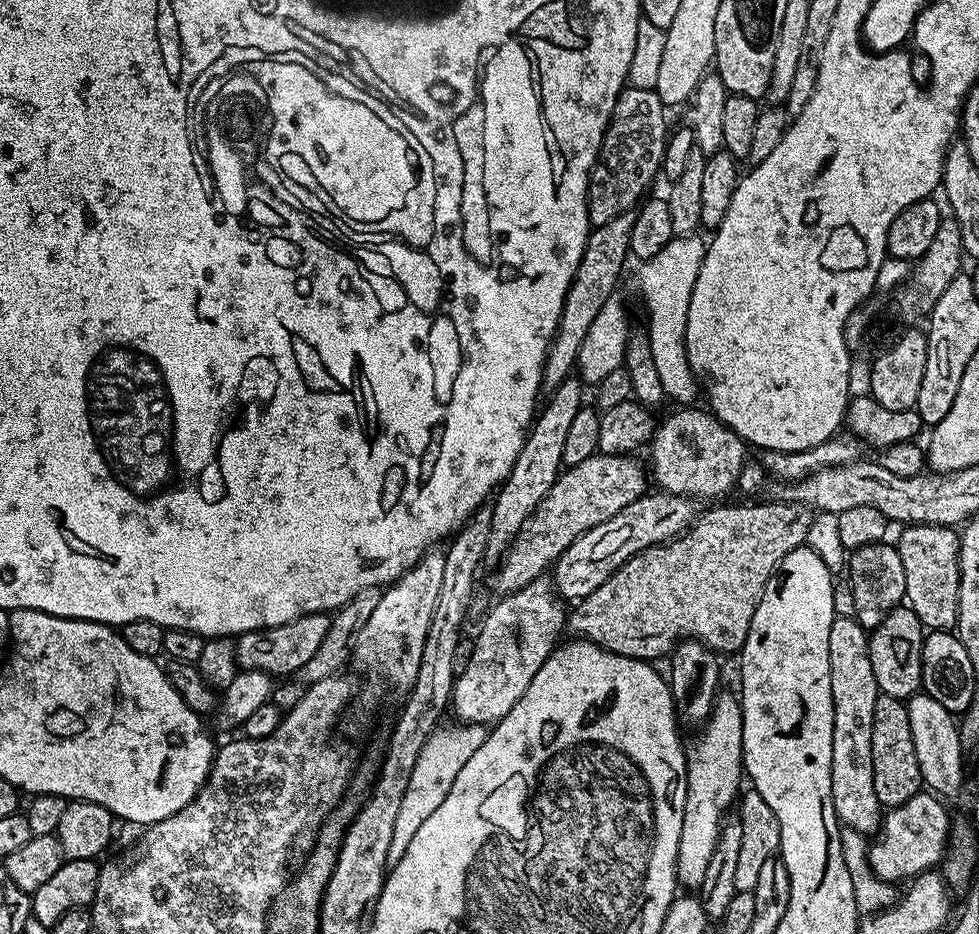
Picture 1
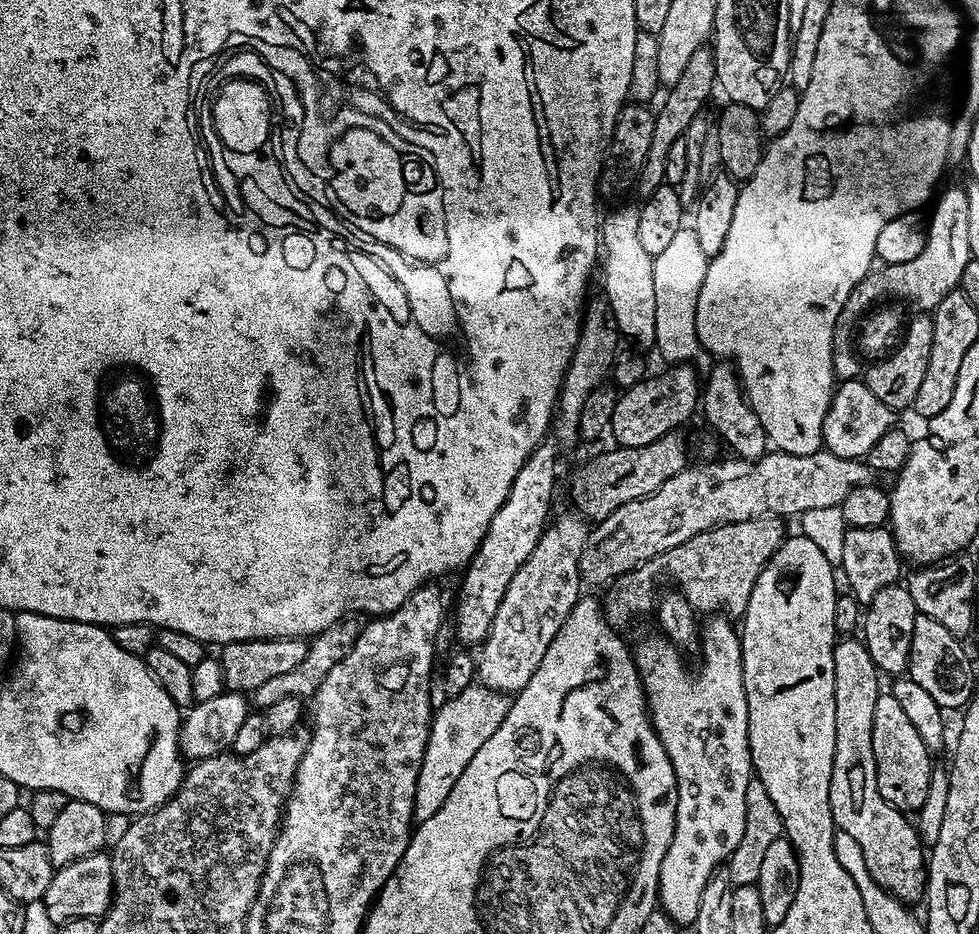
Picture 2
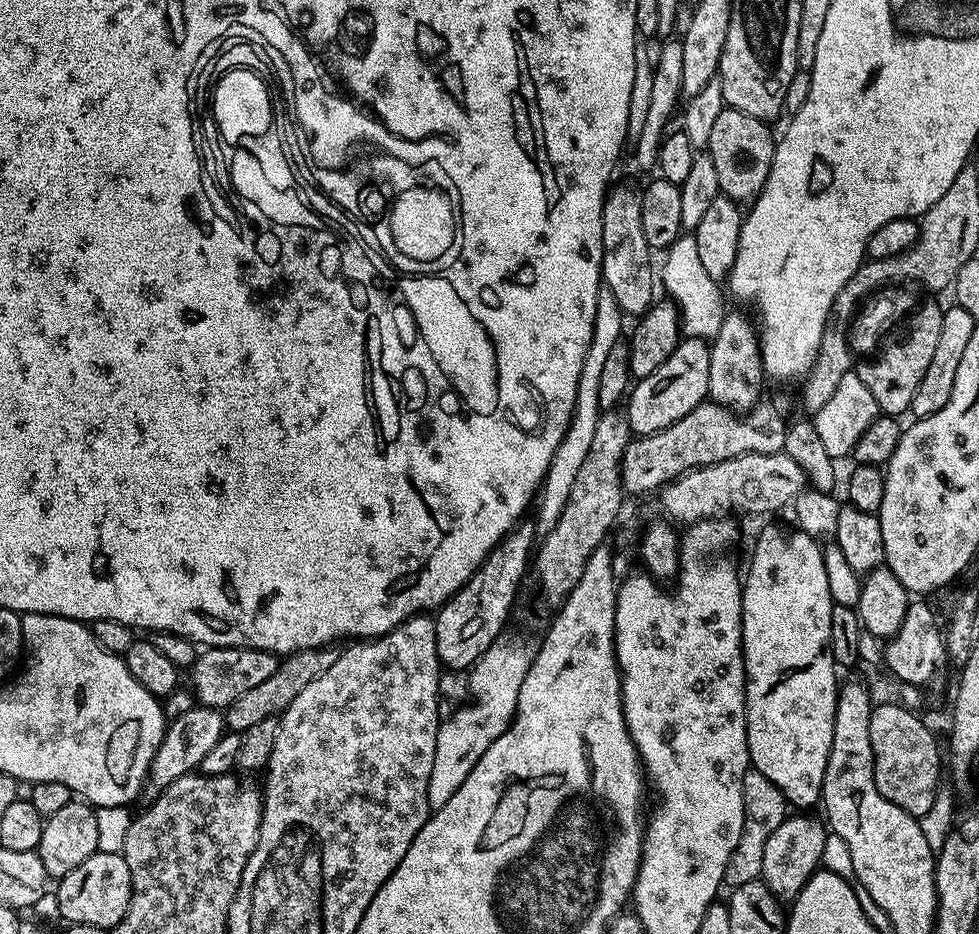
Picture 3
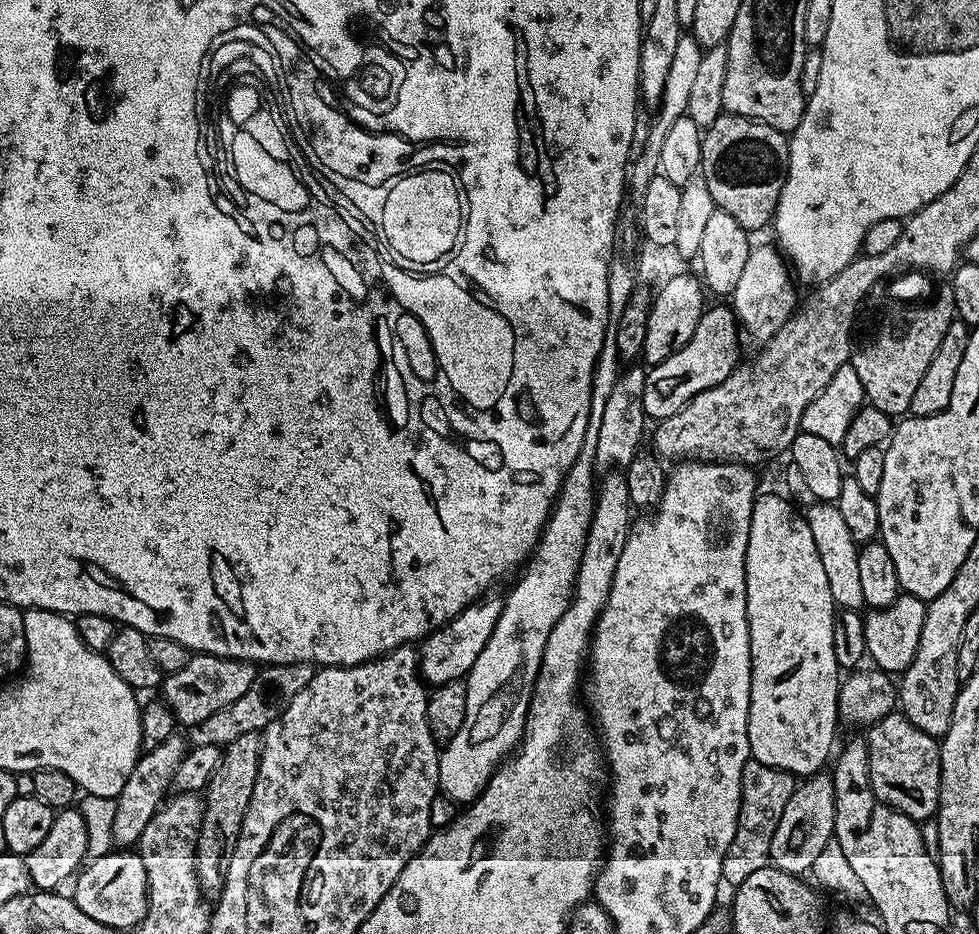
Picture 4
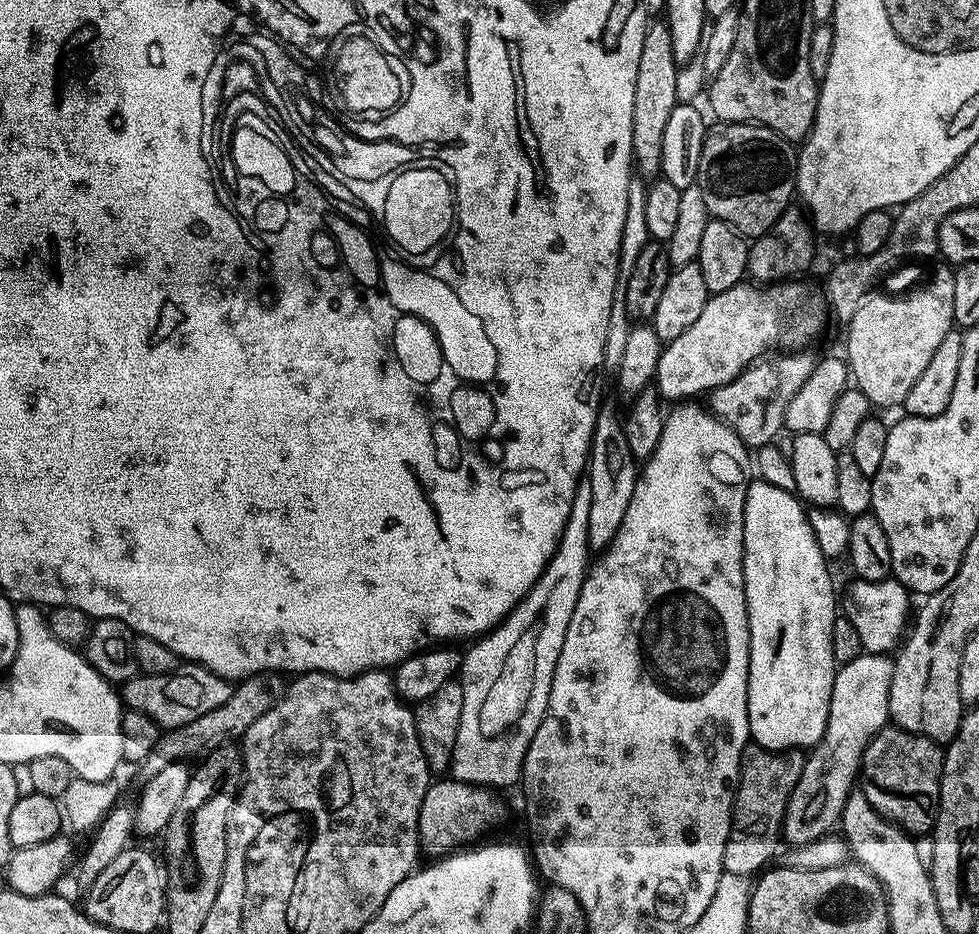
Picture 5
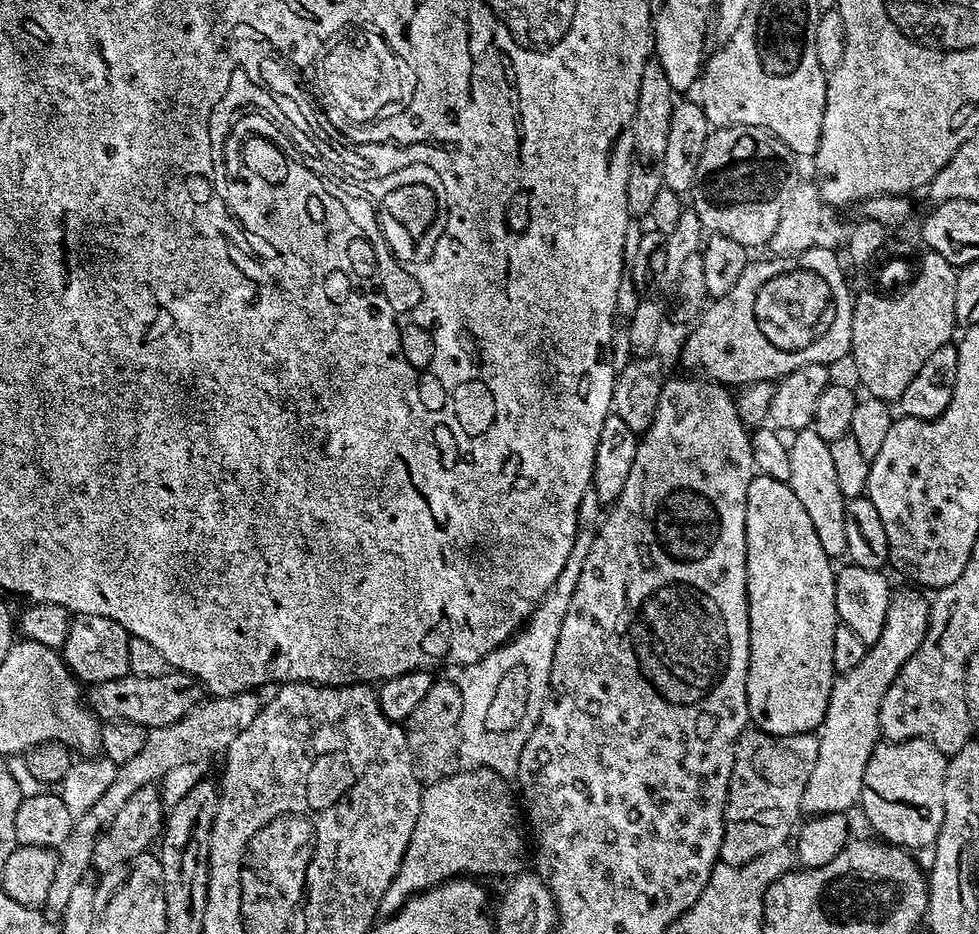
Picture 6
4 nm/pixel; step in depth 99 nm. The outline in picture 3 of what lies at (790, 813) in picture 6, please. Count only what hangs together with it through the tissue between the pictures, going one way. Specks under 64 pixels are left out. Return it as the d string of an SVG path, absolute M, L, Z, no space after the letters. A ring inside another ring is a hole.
M749 770L742 781L742 802L744 803L744 821L742 834L738 838L738 846L734 846L734 854L730 854L730 862L726 862L724 871L724 884L729 889L746 886L750 882L760 880L762 870L762 857L766 854L766 841L770 834L782 826L782 822L789 815L790 805L785 800L782 790L766 778L766 774Z

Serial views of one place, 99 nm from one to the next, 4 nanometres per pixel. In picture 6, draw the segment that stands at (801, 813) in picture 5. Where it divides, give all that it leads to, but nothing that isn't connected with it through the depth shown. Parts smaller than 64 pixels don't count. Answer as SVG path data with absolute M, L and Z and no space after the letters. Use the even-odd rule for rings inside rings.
M895 582L889 583L888 586L888 601L886 602L886 618L882 622L882 630L878 634L878 638L868 649L868 657L866 662L862 666L858 666L858 670L841 675L836 681L836 689L832 692L832 697L828 703L828 711L822 720L822 747L820 750L820 758L816 766L816 773L812 778L810 796L817 805L828 806L842 806L843 808L852 808L853 806L860 804L860 795L862 794L862 786L866 780L866 770L873 757L876 756L878 751L878 745L876 745L876 739L879 741L882 736L882 725L880 722L880 695L884 692L886 685L895 678L898 674L898 670L902 670L902 666L906 666L906 662L910 662L910 658L914 658L914 654L918 654L918 650L922 648L926 642L926 638L930 634L932 629L932 601L934 599L933 593L927 592L925 585L920 582L912 582L916 584L895 584Z

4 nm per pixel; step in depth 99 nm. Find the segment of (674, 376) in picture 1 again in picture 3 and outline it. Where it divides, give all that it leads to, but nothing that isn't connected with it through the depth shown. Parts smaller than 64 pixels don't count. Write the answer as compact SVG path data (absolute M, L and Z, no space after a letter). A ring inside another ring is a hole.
M682 234L666 250L665 256L668 256L664 260L664 288L668 291L665 293L680 313L681 333L693 340L711 341L718 334L726 315L725 293L717 280L710 278L702 267L695 235Z

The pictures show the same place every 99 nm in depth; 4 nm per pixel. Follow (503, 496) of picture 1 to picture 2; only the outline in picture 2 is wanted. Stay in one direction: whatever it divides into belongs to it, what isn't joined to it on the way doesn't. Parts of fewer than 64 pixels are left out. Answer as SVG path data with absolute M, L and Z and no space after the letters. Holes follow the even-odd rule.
M546 438L532 451L530 458L526 458L522 470L518 470L514 477L510 494L506 494L506 502L502 502L502 506L498 506L498 514L490 518L490 526L478 550L459 577L460 589L456 592L456 636L464 643L461 645L468 646L471 640L473 645L483 644L494 622L494 614L498 614L498 605L502 603L502 597L505 596L510 581L514 579L514 574L518 574L518 566L522 566L522 562L530 558L534 546L538 546L538 538L542 538L544 529L550 523L553 515L552 495L556 492L556 459L560 456L556 447L558 444L555 439Z

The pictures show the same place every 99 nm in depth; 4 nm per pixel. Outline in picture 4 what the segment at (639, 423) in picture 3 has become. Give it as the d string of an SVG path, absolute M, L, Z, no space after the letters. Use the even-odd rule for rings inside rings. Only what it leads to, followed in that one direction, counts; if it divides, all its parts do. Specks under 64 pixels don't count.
M705 307L697 329L694 330L690 340L680 350L675 350L674 354L670 355L670 358L666 358L661 364L651 365L647 369L646 386L642 394L645 417L652 422L670 418L678 409L685 408L694 397L702 394L702 390L710 390L714 386L721 384L727 376L732 375L738 364L738 361L736 361L736 332L738 336L738 325L735 316L732 315L731 307Z

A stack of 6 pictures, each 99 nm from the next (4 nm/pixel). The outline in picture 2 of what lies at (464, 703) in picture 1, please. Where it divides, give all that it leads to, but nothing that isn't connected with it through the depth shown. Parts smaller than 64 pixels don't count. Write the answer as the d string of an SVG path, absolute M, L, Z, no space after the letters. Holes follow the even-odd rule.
M579 514L571 515L557 515L544 529L530 558L518 566L518 574L510 581L498 605L498 614L494 614L488 636L479 645L476 676L479 683L490 690L505 694L521 692L534 670L538 670L542 654L546 654L550 642L554 642L554 634L562 630L570 610L580 601L580 559L588 541L590 524Z

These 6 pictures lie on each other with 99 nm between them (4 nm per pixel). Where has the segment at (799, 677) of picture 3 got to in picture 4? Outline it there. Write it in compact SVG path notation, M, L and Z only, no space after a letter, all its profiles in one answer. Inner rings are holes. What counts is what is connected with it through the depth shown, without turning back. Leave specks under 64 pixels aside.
M757 495L746 546L746 614L752 655L748 741L751 759L797 778L807 778L823 769L820 767L827 762L828 755L830 760L832 743L836 740L842 683L842 669L834 658L834 622L838 607L831 598L810 526L800 512L795 512L793 501L781 496Z

